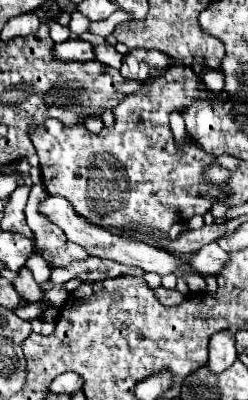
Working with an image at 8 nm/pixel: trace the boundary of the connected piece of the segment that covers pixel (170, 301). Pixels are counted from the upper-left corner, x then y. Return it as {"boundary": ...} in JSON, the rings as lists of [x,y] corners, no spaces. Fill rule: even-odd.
{"boundary":[[[159,287],[159,289],[155,289],[155,293],[157,293],[157,299],[163,303],[163,305],[179,305],[179,303],[183,303],[185,299],[187,299],[187,295],[183,295],[181,291],[177,291],[177,289],[165,289],[165,287]]]}

